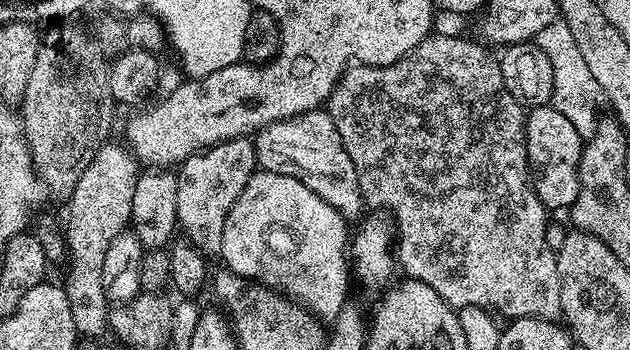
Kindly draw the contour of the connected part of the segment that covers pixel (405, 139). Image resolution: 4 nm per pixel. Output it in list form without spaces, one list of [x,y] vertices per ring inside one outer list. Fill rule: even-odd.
[[[433,31],[428,34],[428,37],[422,39],[407,57],[395,61],[392,65],[381,67],[353,64],[344,70],[340,82],[329,95],[326,112],[332,116],[334,127],[338,127],[338,135],[342,135],[342,147],[346,147],[346,155],[350,155],[350,163],[354,163],[354,171],[358,175],[358,187],[364,198],[365,206],[372,211],[389,209],[392,212],[394,261],[399,268],[400,265],[404,268],[405,278],[426,283],[426,287],[434,287],[434,291],[442,295],[446,304],[457,311],[467,305],[473,305],[487,311],[497,309],[504,319],[518,317],[556,319],[561,316],[560,276],[556,254],[546,243],[550,213],[533,191],[528,171],[528,152],[524,146],[526,113],[520,102],[514,99],[514,95],[506,91],[506,83],[502,83],[499,60],[495,56],[491,57],[487,53],[489,50],[479,40],[476,41],[467,41],[464,37],[451,37],[448,33]]]

